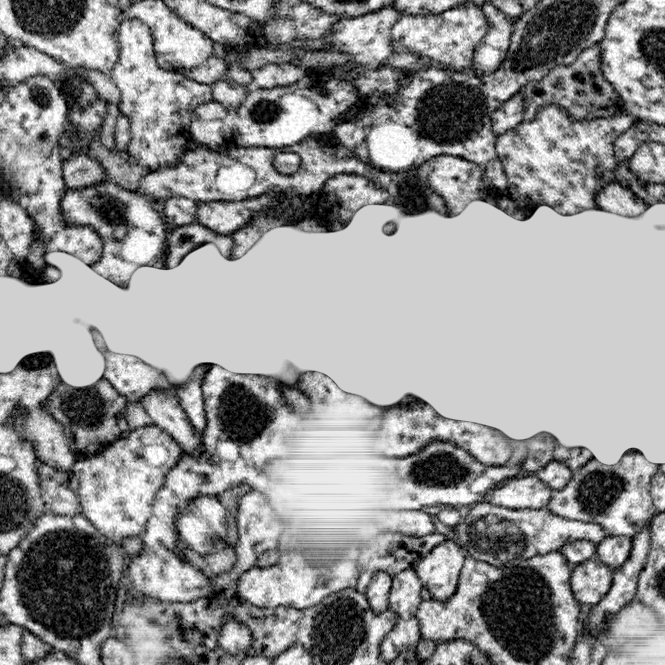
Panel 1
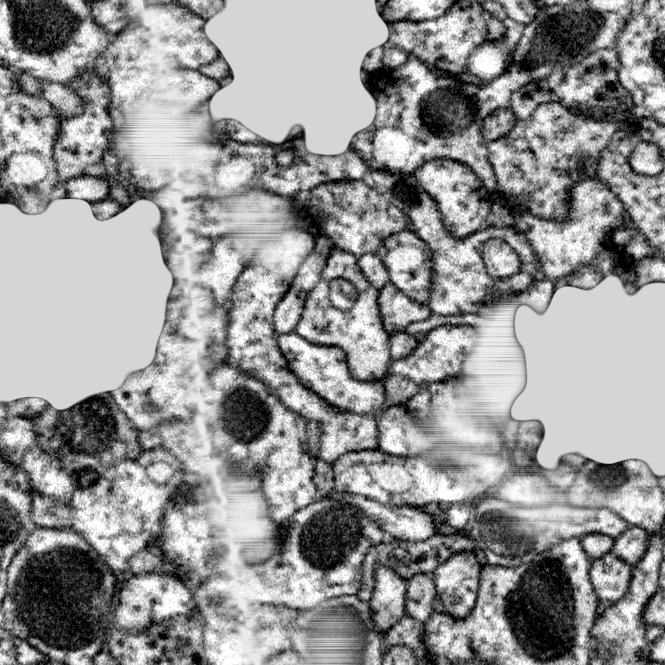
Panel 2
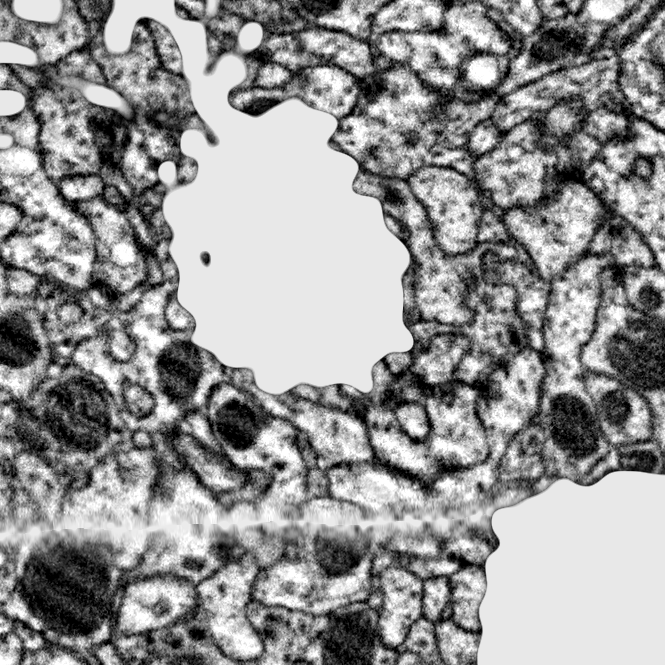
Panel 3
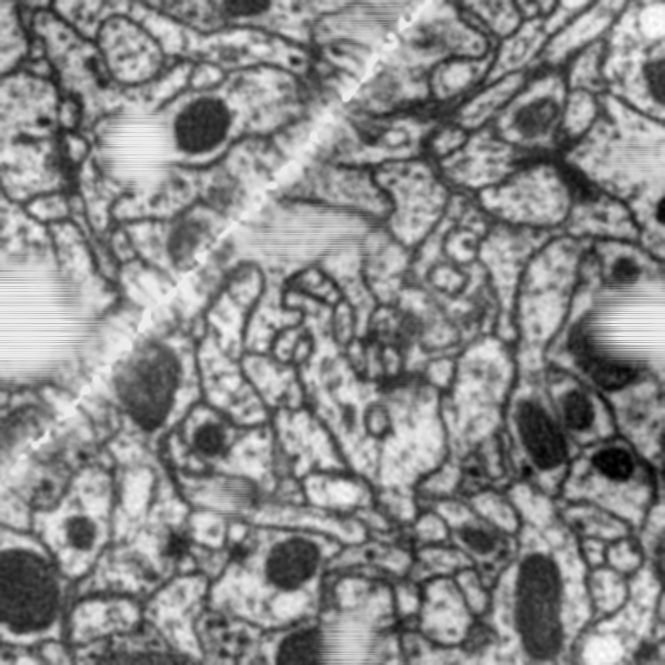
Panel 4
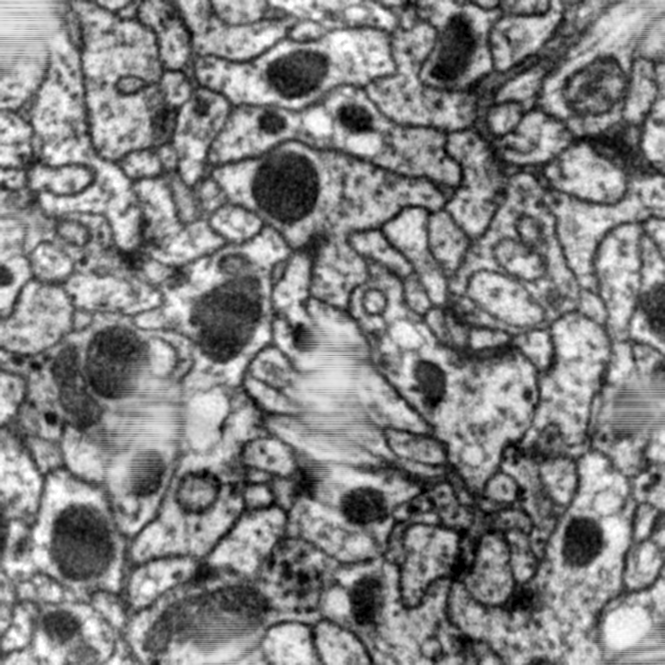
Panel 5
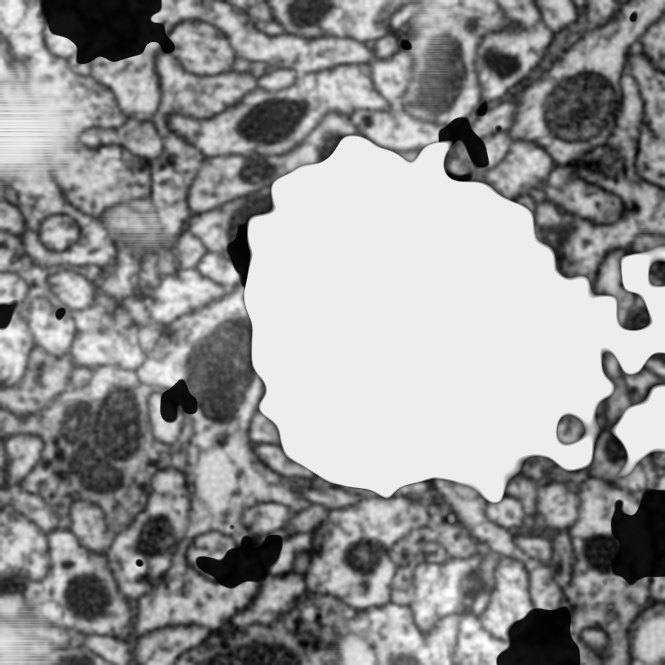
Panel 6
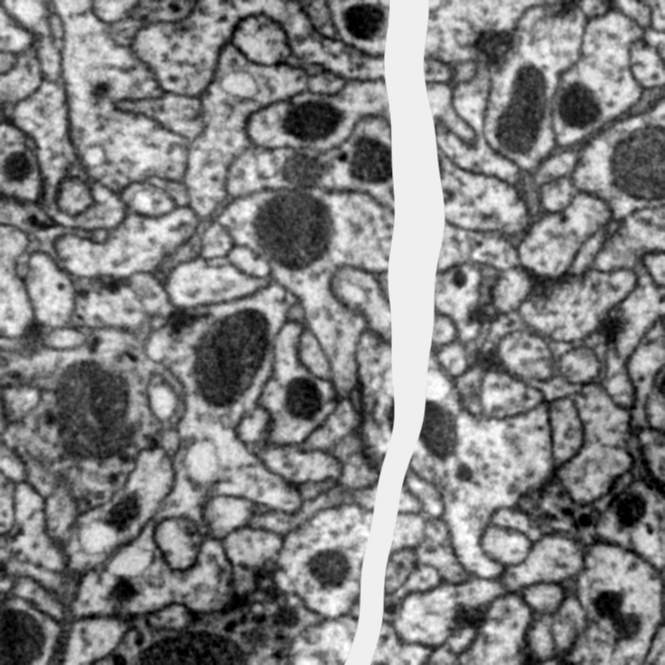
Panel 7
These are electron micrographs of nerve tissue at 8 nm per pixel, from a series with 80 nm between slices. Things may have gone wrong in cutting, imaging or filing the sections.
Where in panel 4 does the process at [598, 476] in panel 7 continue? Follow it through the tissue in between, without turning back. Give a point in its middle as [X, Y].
[485, 373]

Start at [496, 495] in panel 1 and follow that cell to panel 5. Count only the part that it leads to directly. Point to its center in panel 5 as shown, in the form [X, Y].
[560, 479]

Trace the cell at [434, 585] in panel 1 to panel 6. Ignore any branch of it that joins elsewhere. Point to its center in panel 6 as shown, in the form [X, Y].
[511, 615]

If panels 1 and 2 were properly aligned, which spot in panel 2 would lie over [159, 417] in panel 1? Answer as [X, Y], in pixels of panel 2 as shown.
[164, 437]

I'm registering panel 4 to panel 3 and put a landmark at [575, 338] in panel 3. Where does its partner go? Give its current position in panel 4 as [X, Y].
[540, 323]

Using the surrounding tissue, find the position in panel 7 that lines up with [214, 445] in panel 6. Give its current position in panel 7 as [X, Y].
[204, 432]

